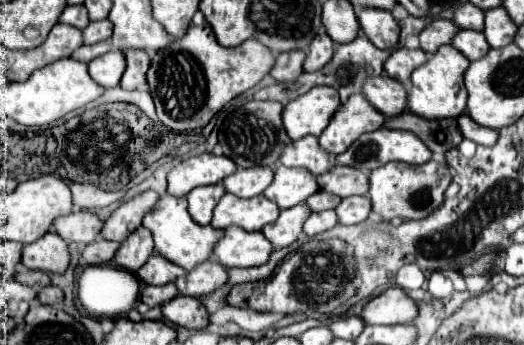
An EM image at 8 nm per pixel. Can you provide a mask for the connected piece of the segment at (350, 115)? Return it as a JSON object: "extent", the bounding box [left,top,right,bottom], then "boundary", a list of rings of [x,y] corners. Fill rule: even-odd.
{"extent":[318,94,382,156],"boundary":[[[352,94],[348,102],[340,104],[326,130],[318,136],[320,148],[332,156],[346,152],[346,148],[366,132],[380,128],[382,114],[372,108],[362,94]]]}

